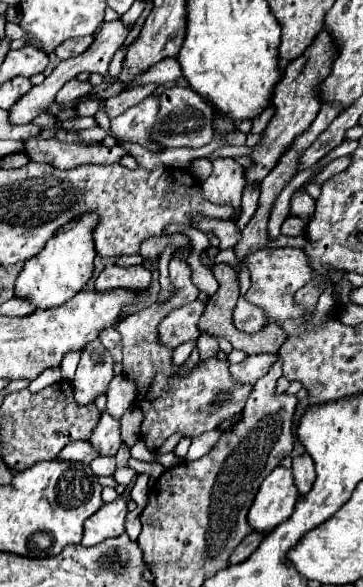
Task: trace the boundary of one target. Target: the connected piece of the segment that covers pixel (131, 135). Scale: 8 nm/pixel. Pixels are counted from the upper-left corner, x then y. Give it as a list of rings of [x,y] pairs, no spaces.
[[[147,96],[137,106],[129,108],[121,116],[113,118],[111,120],[111,132],[115,136],[119,136],[119,140],[137,142],[137,144],[141,144],[143,148],[149,148],[149,150],[161,150],[157,144],[153,144],[149,140],[151,128],[153,128],[155,118],[157,118],[157,110],[159,110],[159,98]]]

